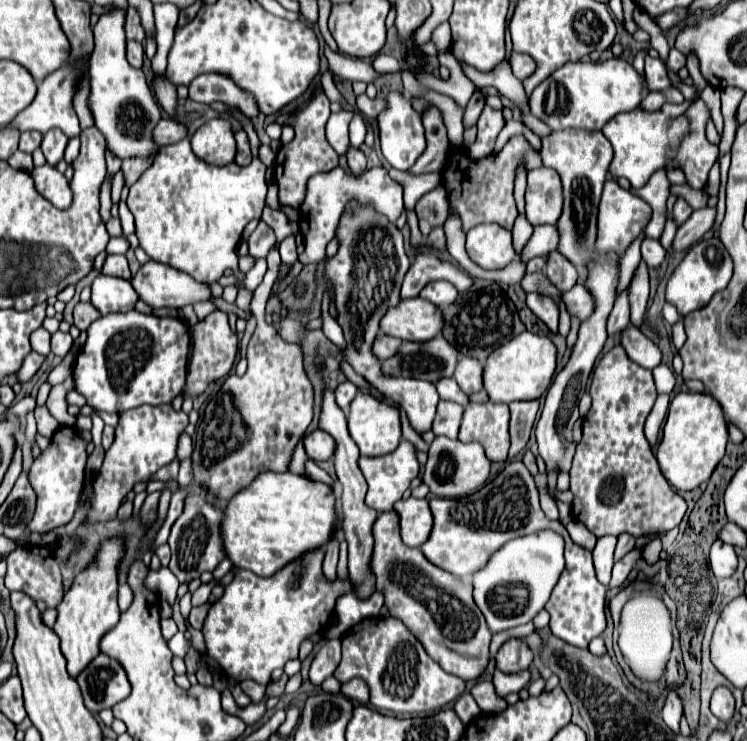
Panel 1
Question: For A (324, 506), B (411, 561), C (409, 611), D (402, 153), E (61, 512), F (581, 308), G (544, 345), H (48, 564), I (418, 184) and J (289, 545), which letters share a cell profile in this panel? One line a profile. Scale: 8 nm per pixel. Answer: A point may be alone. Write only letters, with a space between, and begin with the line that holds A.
A J
B C
D
E
F
G
H
I

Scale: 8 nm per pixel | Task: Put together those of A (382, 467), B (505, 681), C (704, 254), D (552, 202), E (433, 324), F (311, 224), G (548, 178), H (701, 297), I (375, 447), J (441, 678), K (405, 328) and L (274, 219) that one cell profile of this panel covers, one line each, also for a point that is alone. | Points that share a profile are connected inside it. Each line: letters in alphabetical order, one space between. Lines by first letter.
A
B
C H
D G
E K
F
I
J
L

